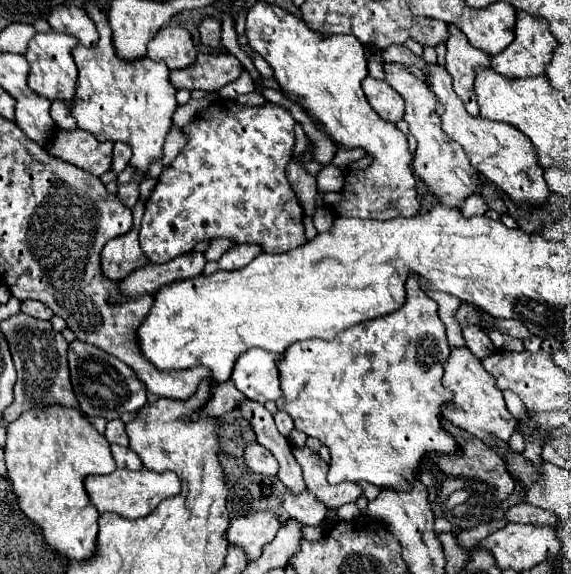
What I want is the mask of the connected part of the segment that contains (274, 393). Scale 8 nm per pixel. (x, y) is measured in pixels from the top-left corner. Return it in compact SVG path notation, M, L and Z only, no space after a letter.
M251 348L243 352L233 368L231 380L239 392L247 398L265 404L267 400L279 400L283 396L279 388L279 372L275 362L281 356L265 350Z

